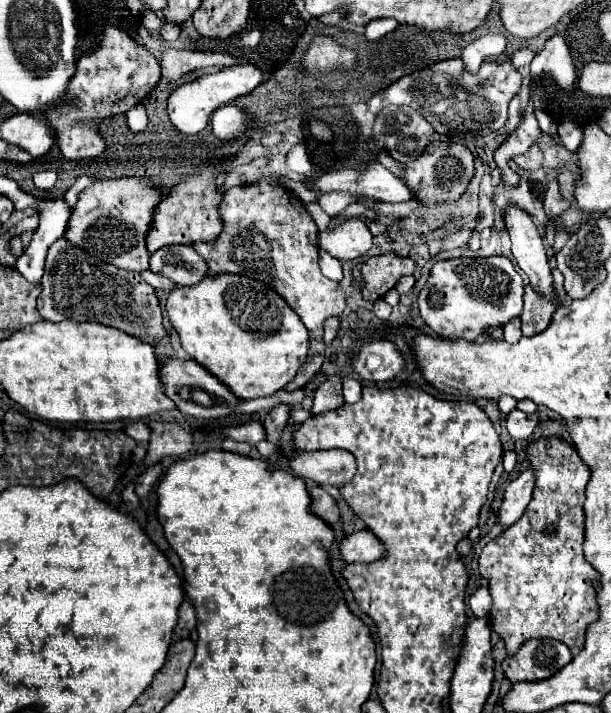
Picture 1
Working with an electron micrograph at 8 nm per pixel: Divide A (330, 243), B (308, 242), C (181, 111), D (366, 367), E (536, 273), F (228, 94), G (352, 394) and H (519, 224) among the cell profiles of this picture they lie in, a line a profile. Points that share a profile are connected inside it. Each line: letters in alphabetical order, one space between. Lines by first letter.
A
B
C F
D
E H
G

